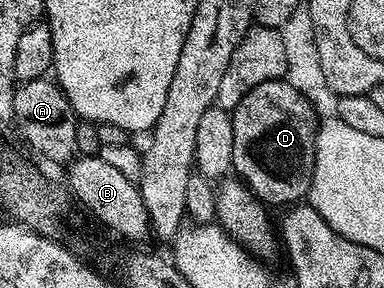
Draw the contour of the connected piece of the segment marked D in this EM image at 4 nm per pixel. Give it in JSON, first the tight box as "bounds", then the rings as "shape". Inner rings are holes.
{"bounds":[230,78,318,206],"shape":[[[281,78],[278,80],[271,80],[270,82],[262,82],[262,86],[254,86],[254,90],[250,90],[250,94],[246,94],[242,98],[242,102],[238,102],[238,106],[231,109],[230,115],[232,118],[232,125],[234,126],[234,158],[232,159],[232,166],[237,173],[239,171],[241,172],[239,175],[246,181],[248,187],[268,206],[273,206],[272,204],[284,204],[283,206],[288,206],[293,202],[303,201],[308,195],[308,187],[312,184],[312,175],[314,174],[314,166],[316,165],[318,113],[312,103],[310,103],[298,89],[295,89],[287,79]]]}

